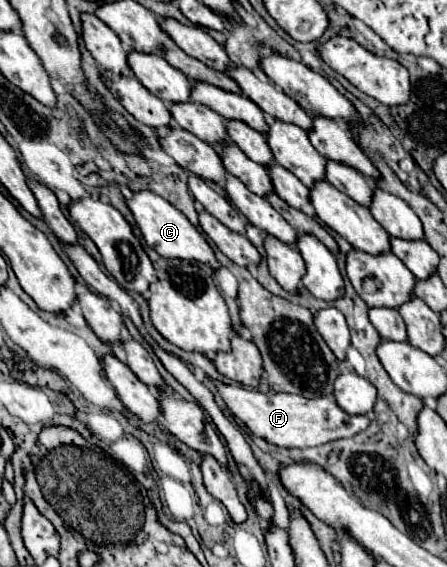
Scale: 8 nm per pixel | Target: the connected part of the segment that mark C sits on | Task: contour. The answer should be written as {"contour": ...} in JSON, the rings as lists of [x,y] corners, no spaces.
{"contour":[[[140,191],[134,193],[128,199],[128,207],[134,213],[134,219],[146,239],[146,243],[164,259],[184,259],[184,261],[198,261],[204,263],[212,269],[220,267],[220,261],[216,259],[212,247],[208,245],[208,241],[204,239],[204,235],[184,217],[184,213],[180,213],[172,203],[164,201],[160,195],[150,193],[150,191]]]}

